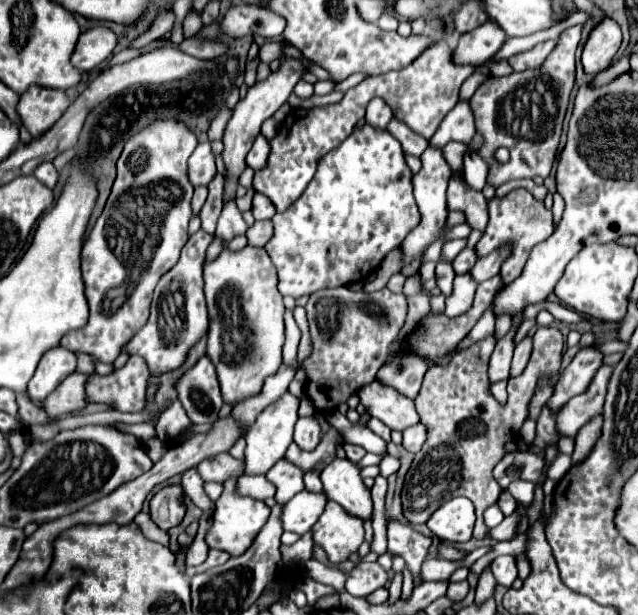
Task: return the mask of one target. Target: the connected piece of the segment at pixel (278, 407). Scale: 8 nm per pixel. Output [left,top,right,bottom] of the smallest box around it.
[245,392,299,476]

